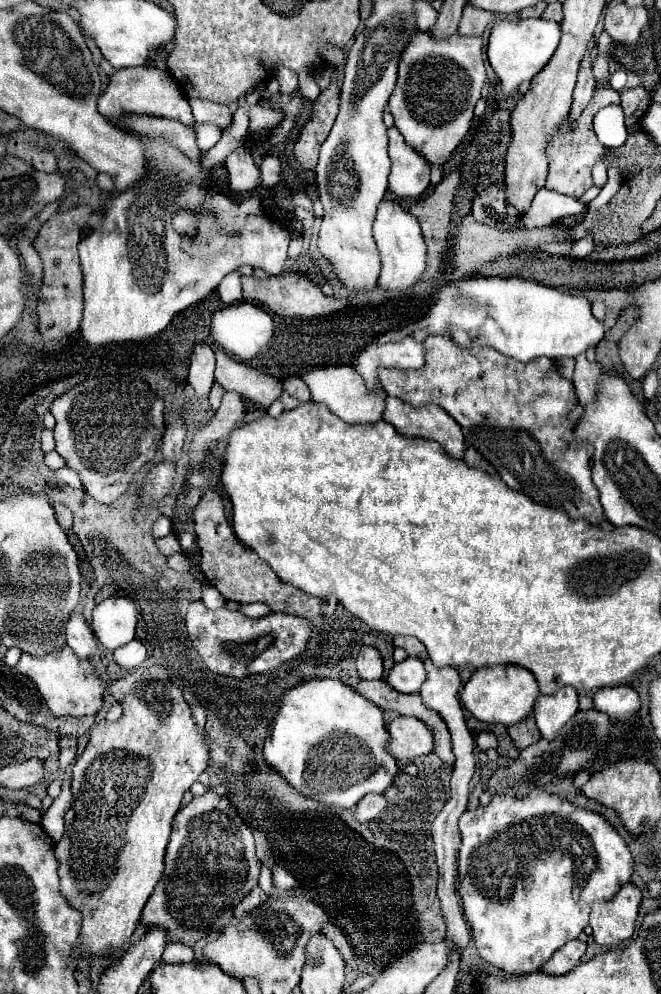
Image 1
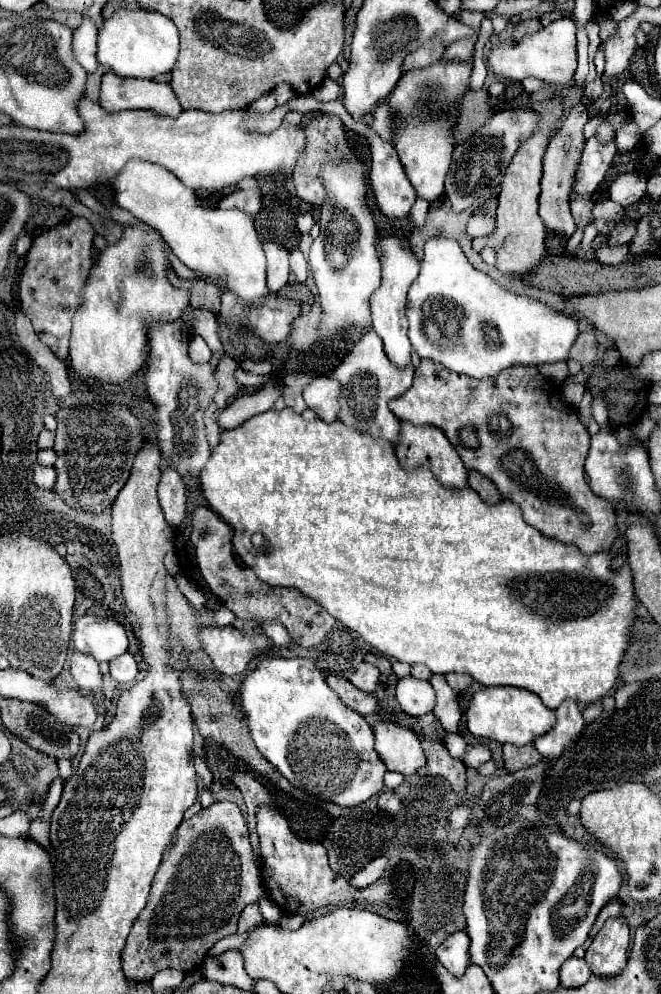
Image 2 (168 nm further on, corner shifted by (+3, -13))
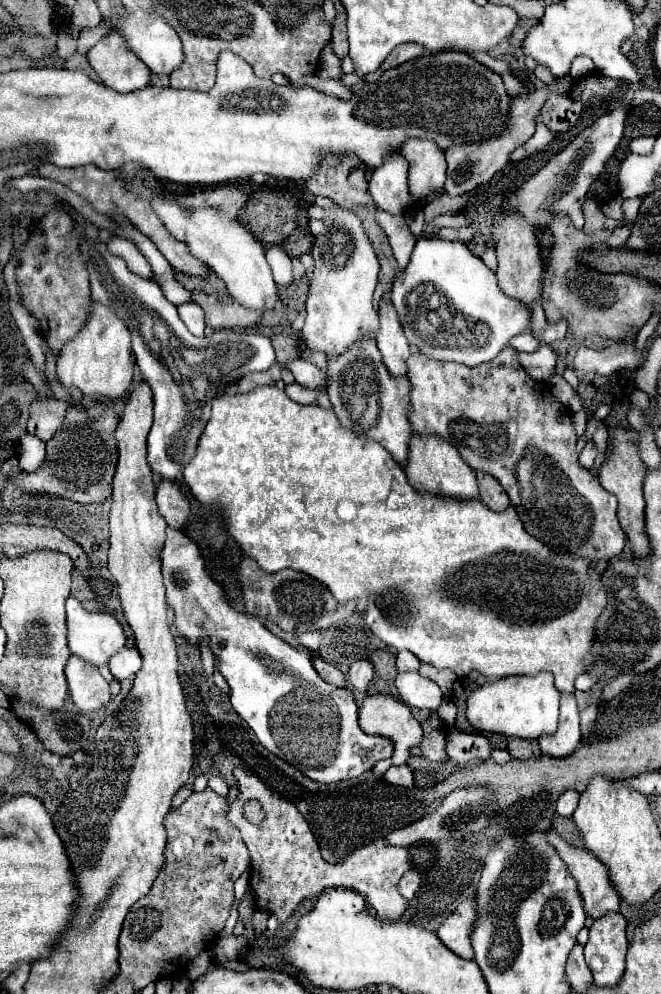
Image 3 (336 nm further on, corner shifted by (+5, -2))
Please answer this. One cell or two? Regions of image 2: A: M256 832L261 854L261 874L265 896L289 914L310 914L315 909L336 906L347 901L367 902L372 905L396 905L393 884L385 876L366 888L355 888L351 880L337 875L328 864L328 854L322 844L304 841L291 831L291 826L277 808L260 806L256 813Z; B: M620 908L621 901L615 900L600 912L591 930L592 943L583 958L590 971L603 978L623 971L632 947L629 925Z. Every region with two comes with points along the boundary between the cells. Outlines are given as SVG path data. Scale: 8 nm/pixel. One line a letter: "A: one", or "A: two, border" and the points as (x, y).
A: one
B: two, border (620, 916), (610, 916), (592, 935)

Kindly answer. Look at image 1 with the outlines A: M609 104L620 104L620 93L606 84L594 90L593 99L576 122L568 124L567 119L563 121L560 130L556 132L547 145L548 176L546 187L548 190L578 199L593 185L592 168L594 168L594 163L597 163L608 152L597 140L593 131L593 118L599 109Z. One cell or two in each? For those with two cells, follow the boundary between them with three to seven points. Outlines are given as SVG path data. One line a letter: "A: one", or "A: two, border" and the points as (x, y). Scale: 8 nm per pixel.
A: one

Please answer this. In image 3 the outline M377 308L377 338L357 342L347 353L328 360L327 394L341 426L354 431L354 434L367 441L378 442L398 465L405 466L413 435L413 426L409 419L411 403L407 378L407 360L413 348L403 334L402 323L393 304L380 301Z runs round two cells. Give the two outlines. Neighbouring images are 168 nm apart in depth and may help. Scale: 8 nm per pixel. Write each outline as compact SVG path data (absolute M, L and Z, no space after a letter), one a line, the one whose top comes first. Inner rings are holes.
M380 301L377 304L379 311L379 330L377 332L377 348L383 366L389 370L390 375L401 377L407 375L407 360L413 348L403 334L402 323L391 302Z
M375 339L357 342L347 353L329 359L327 365L327 394L341 426L367 441L378 442L398 465L405 466L413 435L413 426L409 419L411 403L407 375L390 375L386 366L383 366Z

